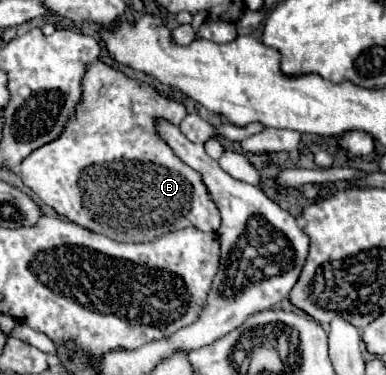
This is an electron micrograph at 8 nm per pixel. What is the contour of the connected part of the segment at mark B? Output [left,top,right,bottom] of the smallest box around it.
[19,62,221,242]

